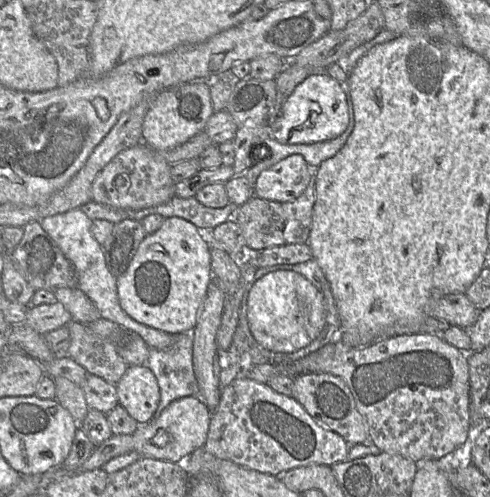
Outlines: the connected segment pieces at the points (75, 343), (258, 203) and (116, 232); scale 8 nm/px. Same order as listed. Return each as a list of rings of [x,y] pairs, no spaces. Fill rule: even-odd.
[[[77,321],[67,324],[70,344],[66,355],[80,364],[89,375],[117,384],[129,367],[110,341],[94,334],[87,325]]]
[[[314,180],[305,191],[293,202],[275,202],[258,197],[250,198],[238,207],[233,219],[240,227],[246,243],[246,251],[259,253],[275,246],[308,243],[312,223],[312,209],[315,203]]]
[[[124,219],[113,225],[112,233],[101,247],[108,270],[115,278],[126,272],[145,236],[139,220]]]

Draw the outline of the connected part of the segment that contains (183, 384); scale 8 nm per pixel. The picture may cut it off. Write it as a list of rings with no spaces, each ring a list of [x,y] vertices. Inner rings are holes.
[[[192,332],[175,336],[173,345],[167,349],[150,348],[146,366],[155,375],[160,388],[160,403],[154,414],[154,419],[157,419],[173,401],[189,396],[198,396],[199,386],[193,366]]]

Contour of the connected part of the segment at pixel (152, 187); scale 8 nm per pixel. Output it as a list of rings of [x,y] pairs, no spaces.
[[[144,143],[118,153],[96,176],[91,186],[92,201],[118,209],[141,210],[159,206],[175,197],[171,165]]]

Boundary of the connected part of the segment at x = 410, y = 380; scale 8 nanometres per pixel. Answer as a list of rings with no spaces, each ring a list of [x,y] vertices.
[[[407,334],[407,335],[390,337],[390,338],[383,339],[383,340],[378,340],[378,341],[374,342],[373,344],[363,346],[363,347],[350,347],[350,346],[343,344],[339,340],[334,340],[334,341],[326,344],[322,348],[318,349],[317,351],[312,352],[312,353],[306,355],[305,357],[303,357],[299,360],[296,360],[294,362],[268,362],[268,363],[290,363],[290,365],[287,365],[287,366],[291,366],[291,371],[286,372],[287,375],[289,375],[290,377],[296,377],[296,376],[299,376],[302,374],[310,374],[310,373],[329,373],[329,374],[332,374],[332,375],[342,378],[344,380],[344,382],[347,384],[348,388],[350,389],[352,395],[354,397],[356,408],[363,418],[364,425],[365,425],[367,433],[368,433],[368,439],[371,439],[374,446],[376,446],[381,452],[386,452],[389,454],[398,454],[398,455],[401,455],[405,458],[412,460],[413,462],[417,462],[419,460],[438,460],[438,459],[442,458],[443,456],[446,456],[446,455],[454,453],[454,452],[460,453],[460,447],[467,441],[468,437],[470,437],[469,366],[468,366],[467,358],[468,358],[468,356],[466,356],[463,351],[460,351],[460,349],[455,348],[454,346],[450,345],[443,339],[439,338],[437,335],[434,335],[434,334]]]

